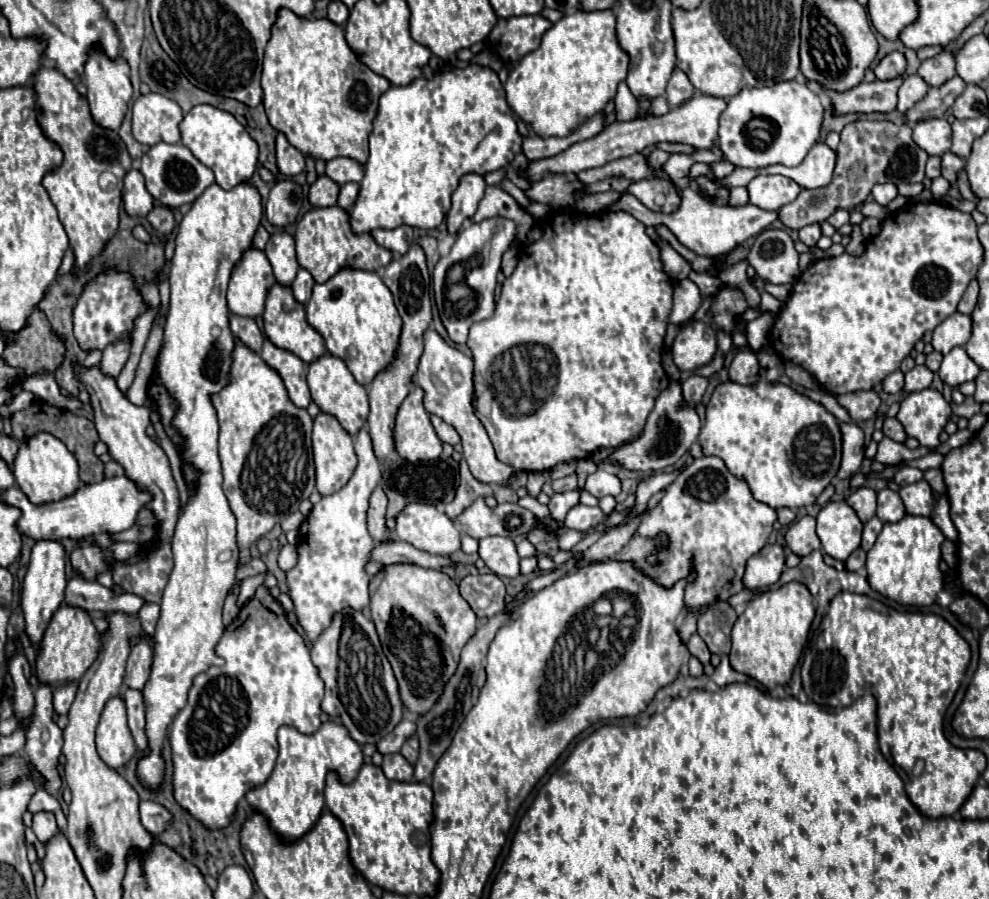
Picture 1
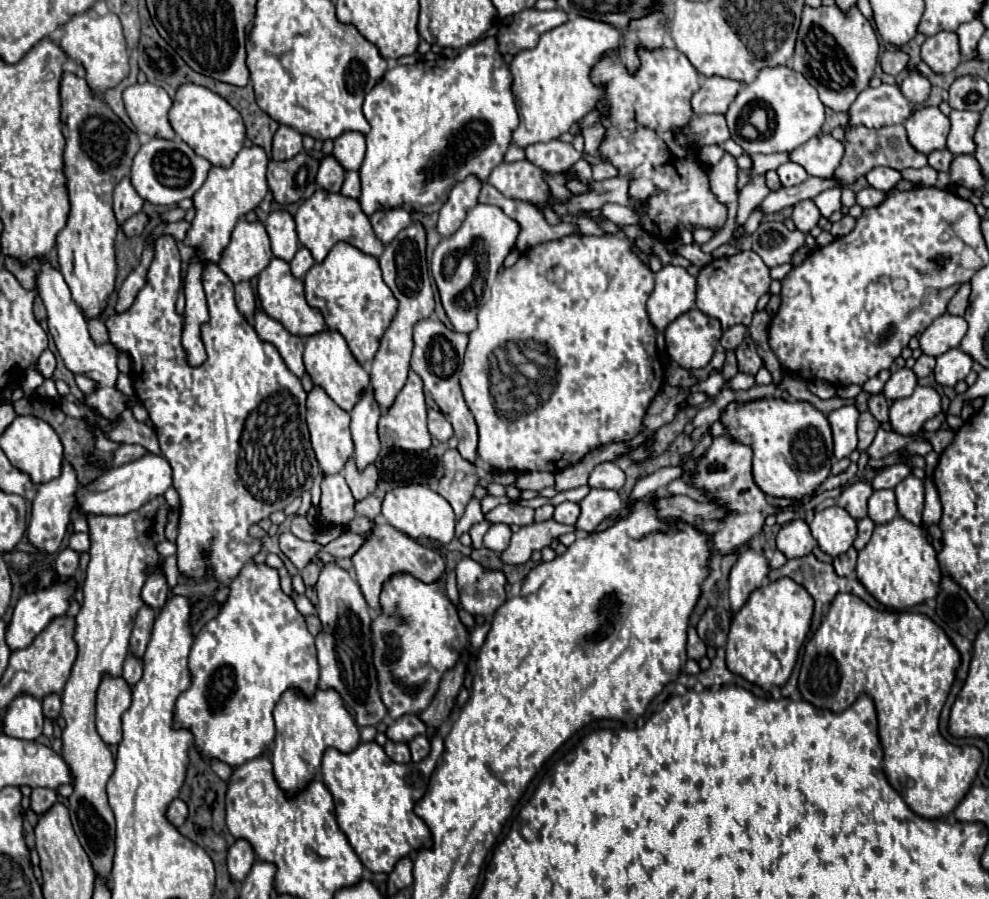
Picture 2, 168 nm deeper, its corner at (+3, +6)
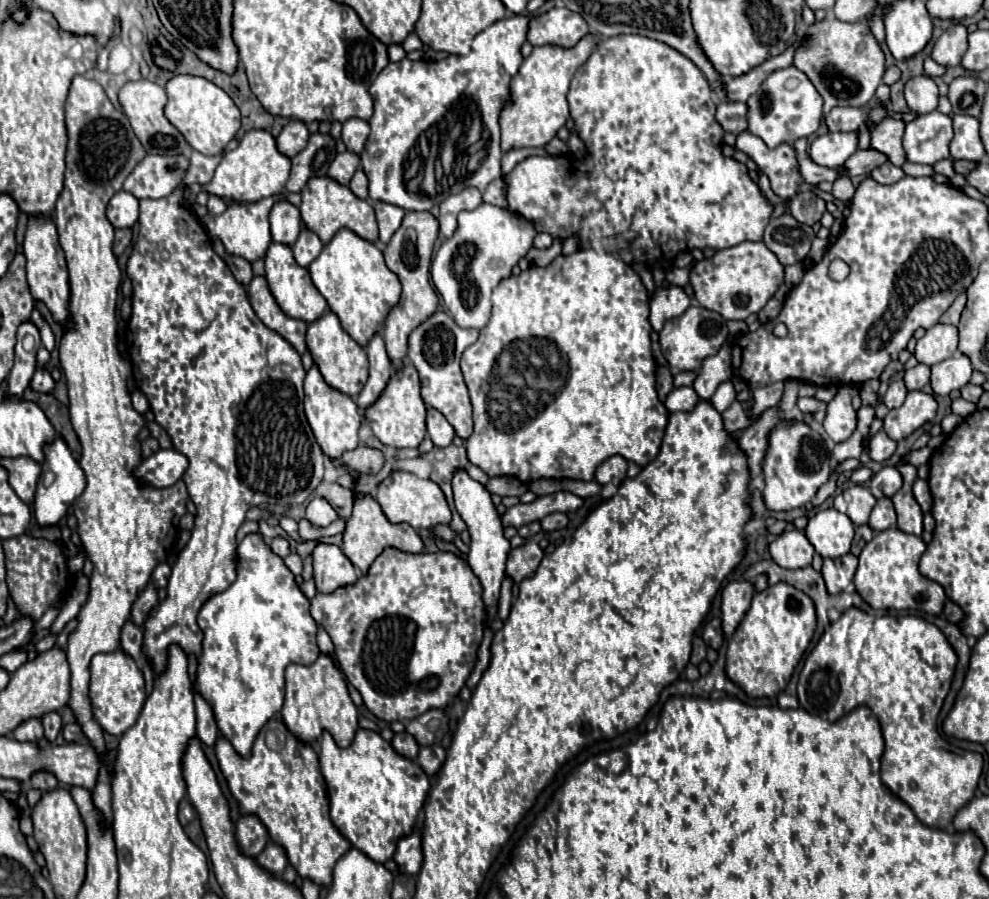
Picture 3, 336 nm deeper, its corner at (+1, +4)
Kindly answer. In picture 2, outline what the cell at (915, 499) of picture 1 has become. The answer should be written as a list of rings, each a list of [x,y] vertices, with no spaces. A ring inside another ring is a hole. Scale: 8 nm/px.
[[[915,475],[905,477],[897,487],[895,487],[895,497],[897,497],[897,509],[899,515],[911,521],[913,525],[923,525],[921,521],[921,511],[923,511],[923,481],[917,479]]]

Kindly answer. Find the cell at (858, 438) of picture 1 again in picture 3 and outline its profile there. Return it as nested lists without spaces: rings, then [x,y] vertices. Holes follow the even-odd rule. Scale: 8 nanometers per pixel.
[[[841,385],[839,393],[827,405],[827,417],[823,421],[823,427],[833,443],[847,441],[857,429],[857,411],[851,405],[853,393],[857,393],[857,387]]]

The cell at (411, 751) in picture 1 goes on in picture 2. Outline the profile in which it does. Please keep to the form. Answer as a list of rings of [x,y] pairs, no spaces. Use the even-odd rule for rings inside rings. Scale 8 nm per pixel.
[[[421,735],[421,737],[415,737],[413,741],[409,741],[409,749],[411,749],[411,755],[413,755],[413,761],[421,761],[429,755],[431,751],[431,741],[427,735]]]

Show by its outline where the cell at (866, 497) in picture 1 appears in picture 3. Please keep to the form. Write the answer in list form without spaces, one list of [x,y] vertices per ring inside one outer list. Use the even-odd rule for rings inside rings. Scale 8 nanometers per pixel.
[[[853,485],[834,498],[833,507],[853,521],[853,525],[865,525],[869,521],[869,513],[875,507],[875,497],[865,485]]]

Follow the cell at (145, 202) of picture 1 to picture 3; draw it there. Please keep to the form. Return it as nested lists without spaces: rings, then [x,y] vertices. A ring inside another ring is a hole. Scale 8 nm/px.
[[[125,189],[117,191],[107,205],[107,219],[111,221],[111,225],[117,229],[133,227],[137,217],[139,217],[139,199]]]

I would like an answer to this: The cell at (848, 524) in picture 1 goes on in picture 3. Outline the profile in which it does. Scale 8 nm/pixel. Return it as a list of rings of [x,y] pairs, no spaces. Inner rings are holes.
[[[837,509],[817,511],[805,527],[807,539],[823,559],[837,559],[849,553],[853,533],[855,527],[851,519],[847,519],[847,515],[839,513]]]

